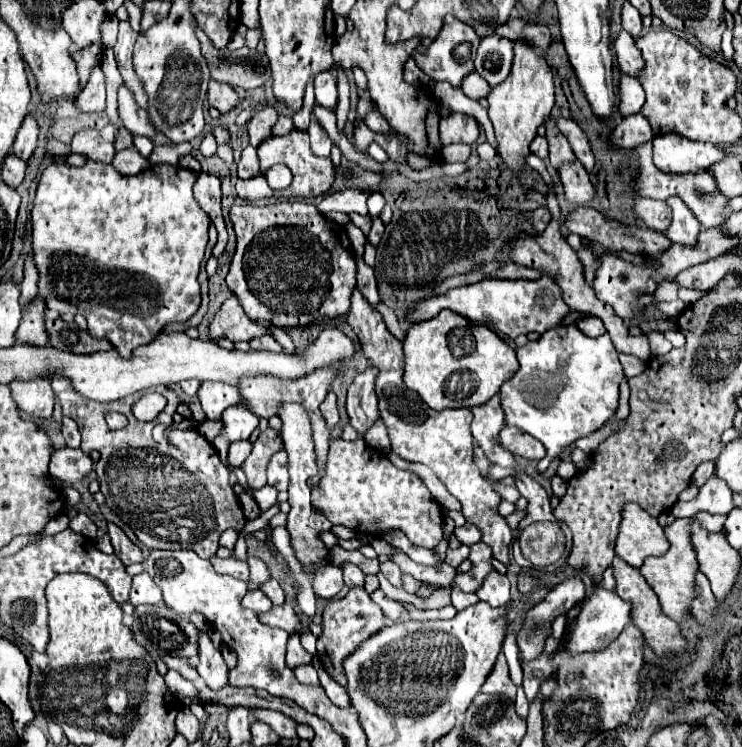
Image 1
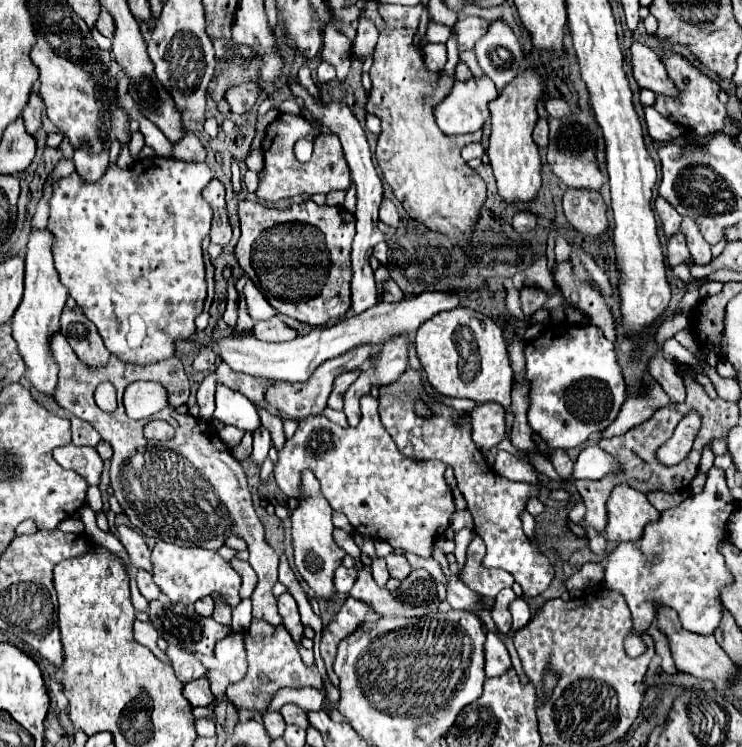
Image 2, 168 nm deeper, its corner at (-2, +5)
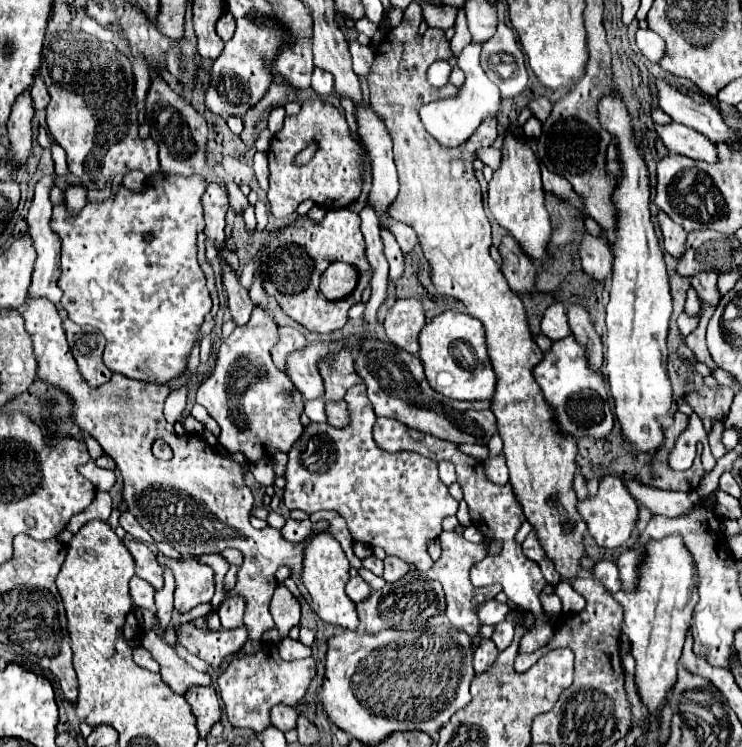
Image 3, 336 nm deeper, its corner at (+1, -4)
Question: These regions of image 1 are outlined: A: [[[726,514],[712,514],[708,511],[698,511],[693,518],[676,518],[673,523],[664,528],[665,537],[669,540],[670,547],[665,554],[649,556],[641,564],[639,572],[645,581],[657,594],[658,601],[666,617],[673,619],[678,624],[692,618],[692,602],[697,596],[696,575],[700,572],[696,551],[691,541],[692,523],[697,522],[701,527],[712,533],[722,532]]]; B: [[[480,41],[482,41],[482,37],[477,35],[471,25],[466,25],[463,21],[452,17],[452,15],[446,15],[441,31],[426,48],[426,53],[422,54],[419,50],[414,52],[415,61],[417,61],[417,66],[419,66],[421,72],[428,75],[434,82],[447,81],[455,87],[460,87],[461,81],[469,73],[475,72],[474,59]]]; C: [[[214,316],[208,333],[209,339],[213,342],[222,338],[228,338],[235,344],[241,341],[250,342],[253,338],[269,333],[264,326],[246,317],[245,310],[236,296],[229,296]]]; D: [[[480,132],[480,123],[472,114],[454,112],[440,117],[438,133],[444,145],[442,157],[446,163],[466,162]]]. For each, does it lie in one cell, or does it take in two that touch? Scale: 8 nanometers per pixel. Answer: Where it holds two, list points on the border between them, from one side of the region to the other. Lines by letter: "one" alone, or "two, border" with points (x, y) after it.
A: one
B: one
C: one
D: two, border (444, 146), (449, 143), (467, 143), (472, 146)

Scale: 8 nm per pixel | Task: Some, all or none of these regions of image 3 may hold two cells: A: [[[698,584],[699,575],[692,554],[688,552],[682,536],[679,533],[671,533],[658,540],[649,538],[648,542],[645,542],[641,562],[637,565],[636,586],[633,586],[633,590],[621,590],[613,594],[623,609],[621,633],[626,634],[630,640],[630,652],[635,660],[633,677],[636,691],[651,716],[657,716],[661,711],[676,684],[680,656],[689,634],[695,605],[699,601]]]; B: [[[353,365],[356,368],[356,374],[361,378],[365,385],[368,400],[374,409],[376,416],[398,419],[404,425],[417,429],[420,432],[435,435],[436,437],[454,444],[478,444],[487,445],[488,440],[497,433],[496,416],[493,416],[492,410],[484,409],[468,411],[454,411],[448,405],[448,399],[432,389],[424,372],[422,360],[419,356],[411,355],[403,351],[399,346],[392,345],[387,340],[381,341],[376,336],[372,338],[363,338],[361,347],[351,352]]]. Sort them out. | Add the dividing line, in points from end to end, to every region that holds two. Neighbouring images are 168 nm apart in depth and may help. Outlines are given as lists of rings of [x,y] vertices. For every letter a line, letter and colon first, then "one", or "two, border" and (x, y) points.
A: one
B: one

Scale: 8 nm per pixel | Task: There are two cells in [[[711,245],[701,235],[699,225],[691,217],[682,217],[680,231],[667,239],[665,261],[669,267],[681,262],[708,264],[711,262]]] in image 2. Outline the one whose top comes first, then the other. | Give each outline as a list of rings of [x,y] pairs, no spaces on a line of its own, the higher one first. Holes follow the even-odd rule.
[[[682,217],[680,232],[685,235],[691,262],[694,264],[708,264],[711,262],[711,245],[701,235],[699,225],[691,217]]]
[[[680,231],[668,237],[665,248],[665,261],[669,267],[681,264],[681,262],[691,261],[685,235]]]

